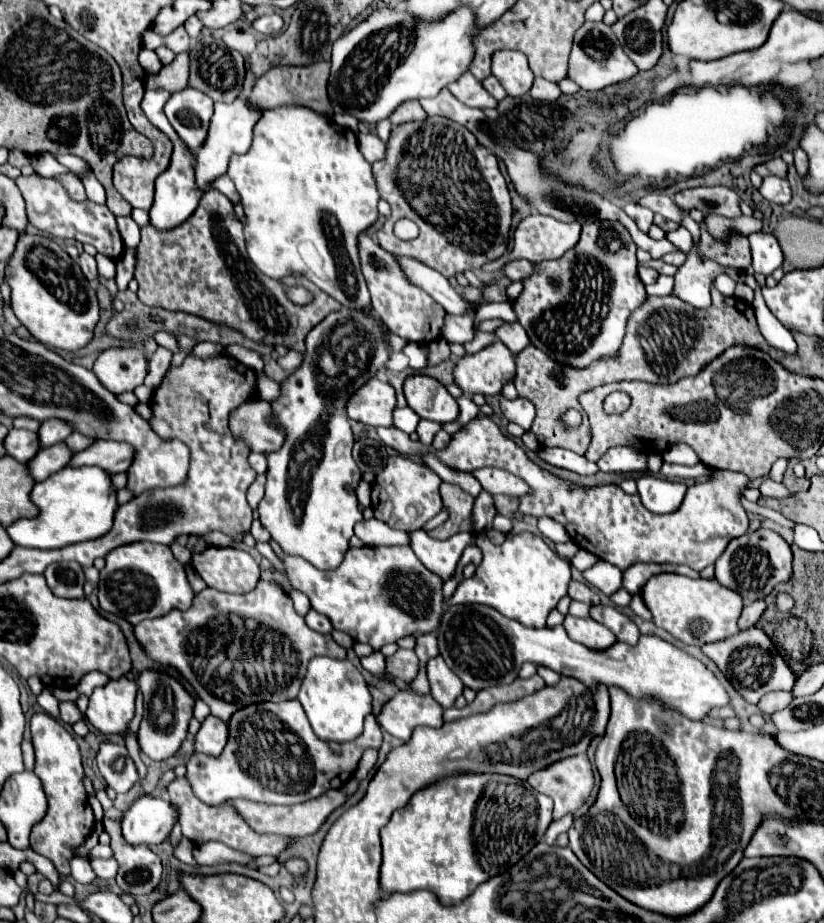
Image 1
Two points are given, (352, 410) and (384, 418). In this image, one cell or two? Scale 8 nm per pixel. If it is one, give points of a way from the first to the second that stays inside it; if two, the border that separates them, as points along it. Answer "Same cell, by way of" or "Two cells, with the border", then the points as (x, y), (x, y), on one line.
Same cell, by way of (368, 408)

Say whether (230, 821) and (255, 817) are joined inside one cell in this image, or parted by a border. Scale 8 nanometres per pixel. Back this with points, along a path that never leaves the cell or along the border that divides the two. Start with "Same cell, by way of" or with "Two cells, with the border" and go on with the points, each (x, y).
Two cells, with the border (224, 805), (232, 805), (233, 808), (236, 808), (237, 812), (240, 812), (245, 822), (255, 832), (276, 834), (292, 839)

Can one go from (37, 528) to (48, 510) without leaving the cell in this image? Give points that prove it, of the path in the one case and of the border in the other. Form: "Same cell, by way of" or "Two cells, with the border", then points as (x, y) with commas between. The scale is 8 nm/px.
Same cell, by way of (53, 524)

